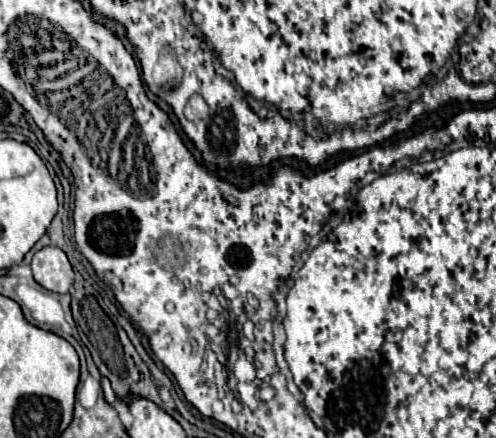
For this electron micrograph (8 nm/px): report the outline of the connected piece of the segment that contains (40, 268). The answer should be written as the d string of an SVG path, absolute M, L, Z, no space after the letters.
M46 246L34 254L32 272L34 280L50 292L66 294L74 284L74 270L66 254L56 246Z

